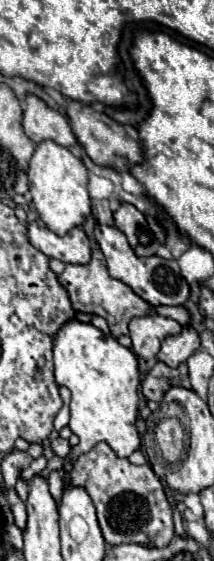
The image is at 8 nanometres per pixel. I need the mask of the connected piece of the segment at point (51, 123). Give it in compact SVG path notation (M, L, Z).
M28 93L26 101L24 101L22 125L24 125L26 135L34 143L40 143L46 139L52 139L64 147L72 147L76 143L70 123L66 121L66 115L48 107L40 97L36 97L32 93Z

